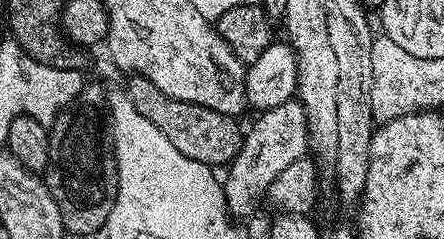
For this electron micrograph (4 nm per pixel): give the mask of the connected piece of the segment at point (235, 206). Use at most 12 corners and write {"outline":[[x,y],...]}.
{"outline":[[296,98],[261,111],[223,179],[226,208],[248,217],[309,149]]}

